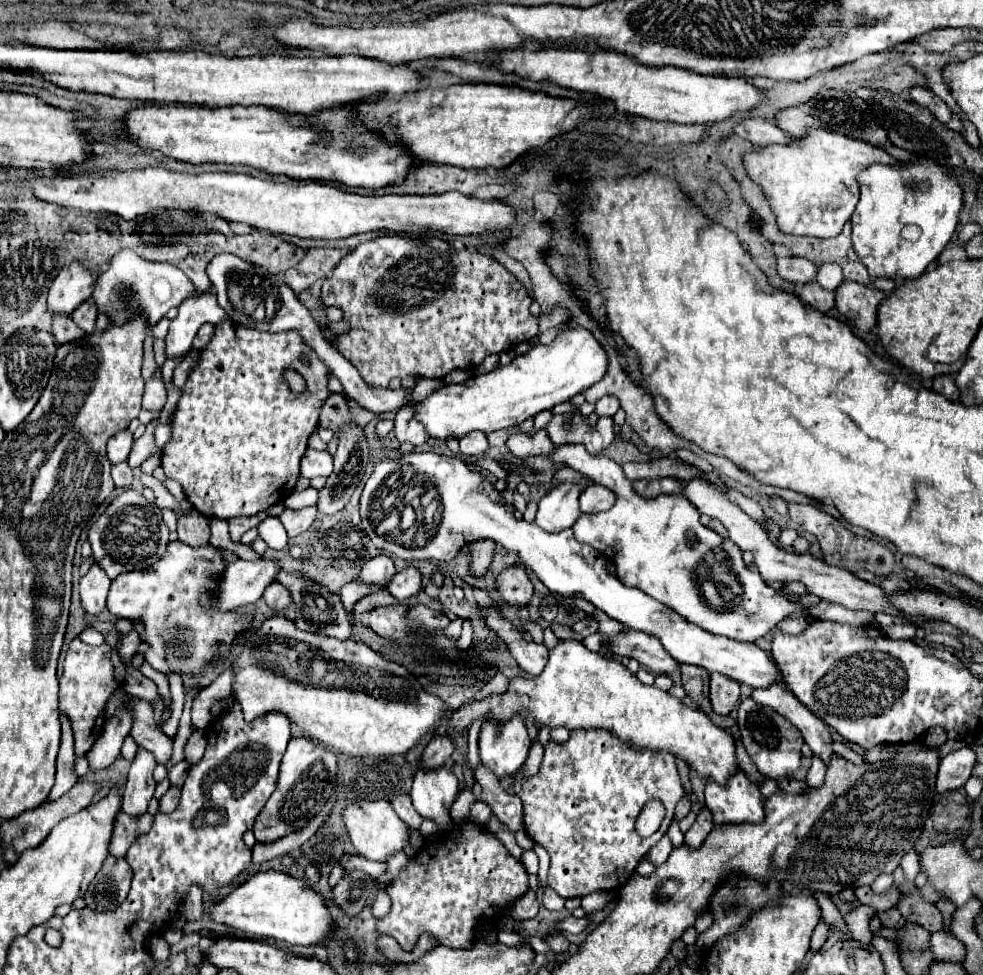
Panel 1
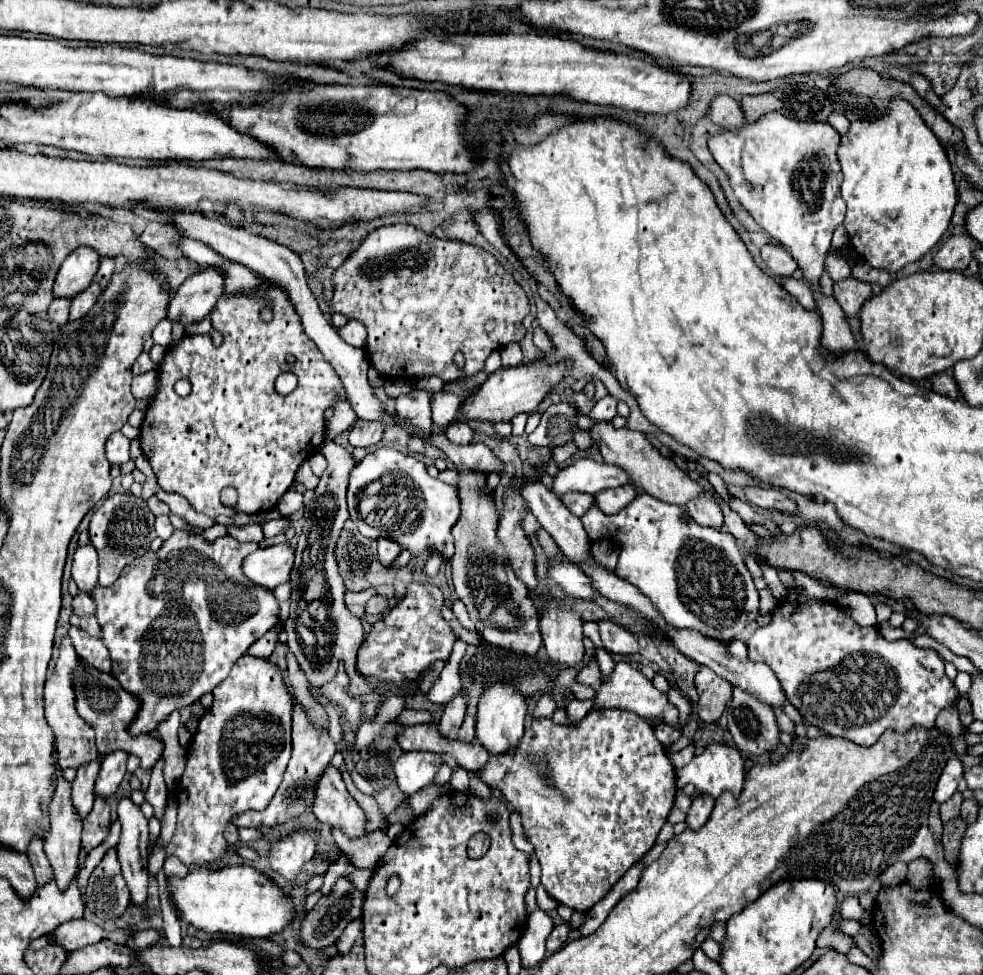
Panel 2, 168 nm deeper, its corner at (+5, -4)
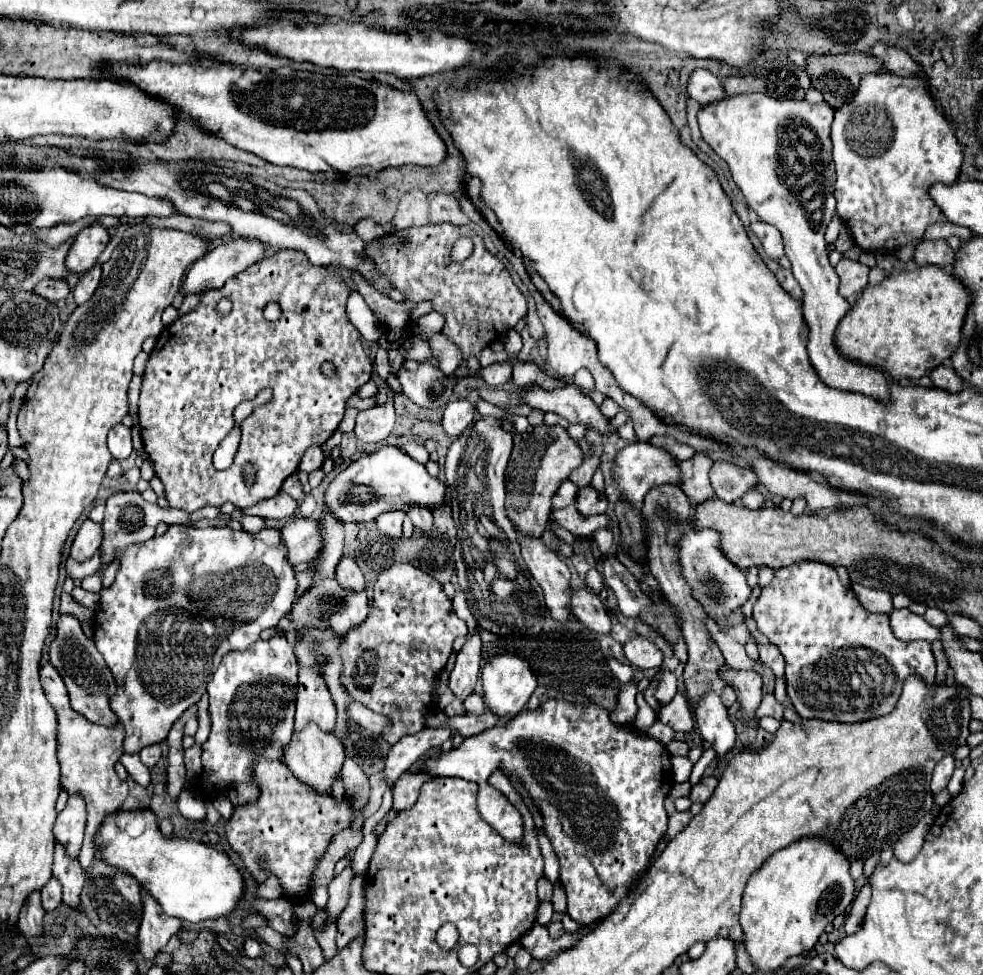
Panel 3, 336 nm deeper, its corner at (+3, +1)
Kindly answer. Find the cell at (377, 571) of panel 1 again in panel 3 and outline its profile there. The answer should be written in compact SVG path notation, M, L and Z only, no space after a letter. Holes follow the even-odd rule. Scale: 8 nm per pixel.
M381 513L375 523L379 527L379 531L387 537L401 537L401 525L403 525L403 517L405 513Z

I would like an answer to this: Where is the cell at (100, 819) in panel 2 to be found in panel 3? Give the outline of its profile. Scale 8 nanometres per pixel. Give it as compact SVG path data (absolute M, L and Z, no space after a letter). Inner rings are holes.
M45 663L41 667L41 683L45 689L45 695L49 697L49 703L53 705L57 713L57 761L61 765L61 789L67 791L67 795L81 795L87 805L87 829L85 829L85 841L79 853L79 863L83 869L89 869L95 859L93 849L93 837L107 813L113 813L121 809L125 801L127 783L117 777L115 763L123 755L123 737L125 729L121 721L107 729L99 727L91 721L87 721L83 715L71 709L67 689L63 685L63 679L59 677L57 669L51 663Z

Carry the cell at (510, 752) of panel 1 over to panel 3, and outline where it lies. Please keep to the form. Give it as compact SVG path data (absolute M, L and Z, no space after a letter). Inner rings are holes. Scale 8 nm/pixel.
M501 653L501 655L495 655L481 671L481 679L483 679L483 697L485 697L485 703L487 707L499 717L499 719L509 719L509 717L515 717L529 701L531 693L535 691L537 687L537 679L529 667L529 663L525 659L521 659L519 655L515 653Z

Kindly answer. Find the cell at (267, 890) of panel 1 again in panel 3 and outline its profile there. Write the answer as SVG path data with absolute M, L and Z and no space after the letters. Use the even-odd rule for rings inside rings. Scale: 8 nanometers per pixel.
M119 809L107 815L101 829L97 829L93 845L107 865L135 877L171 917L191 923L219 919L229 915L243 897L241 873L233 867L227 853L195 839L165 837L151 809Z

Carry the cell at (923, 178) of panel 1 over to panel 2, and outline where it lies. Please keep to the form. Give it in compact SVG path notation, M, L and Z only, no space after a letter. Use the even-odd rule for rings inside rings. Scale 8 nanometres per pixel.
M889 102L885 118L875 122L853 122L847 136L841 136L839 162L845 176L841 196L847 204L843 226L851 238L851 244L865 258L865 262L877 270L895 274L907 264L921 260L931 248L937 246L949 228L953 208L957 204L957 186L943 146L909 102Z

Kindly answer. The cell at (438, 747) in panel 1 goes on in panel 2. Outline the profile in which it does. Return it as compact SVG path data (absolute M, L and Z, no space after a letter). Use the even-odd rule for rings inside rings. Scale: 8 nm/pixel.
M463 690L455 700L451 700L445 706L443 716L439 720L439 726L437 726L437 730L445 738L449 738L449 740L457 740L459 738L459 728L461 728L463 718L465 718L465 704L467 704L467 700L465 700L465 690Z

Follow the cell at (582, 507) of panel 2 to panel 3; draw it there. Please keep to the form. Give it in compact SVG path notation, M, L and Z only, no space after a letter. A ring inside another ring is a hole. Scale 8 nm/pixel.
M563 481L559 485L559 489L555 491L555 497L553 497L553 507L567 507L567 505L573 505L575 503L575 497L577 497L577 491L579 487L573 483L573 481Z

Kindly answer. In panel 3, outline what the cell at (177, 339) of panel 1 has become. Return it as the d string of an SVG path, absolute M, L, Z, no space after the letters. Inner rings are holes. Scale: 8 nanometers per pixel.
M237 237L233 241L225 241L219 247L207 251L201 259L197 259L185 281L183 281L183 293L203 293L205 289L217 289L227 279L235 277L249 265L257 263L267 255L267 249L257 239L245 239Z

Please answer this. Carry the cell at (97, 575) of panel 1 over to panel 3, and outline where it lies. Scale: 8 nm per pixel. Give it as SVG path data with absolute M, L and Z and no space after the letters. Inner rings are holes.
M85 519L83 525L79 527L77 535L75 535L73 545L71 545L71 557L77 561L89 559L101 547L101 539L103 539L101 525L93 523L91 519Z

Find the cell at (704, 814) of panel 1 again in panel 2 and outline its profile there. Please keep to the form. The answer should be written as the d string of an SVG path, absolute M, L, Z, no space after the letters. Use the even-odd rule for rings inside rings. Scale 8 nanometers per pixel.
M699 794L697 798L693 798L693 804L691 804L691 808L687 812L687 820L685 820L687 826L691 830L699 830L709 820L713 806L715 806L715 800L705 794Z

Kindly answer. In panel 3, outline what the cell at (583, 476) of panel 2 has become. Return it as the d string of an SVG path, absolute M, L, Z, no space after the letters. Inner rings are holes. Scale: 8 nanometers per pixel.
M631 443L631 445L627 445L621 453L617 453L613 471L615 471L615 481L617 481L619 493L631 505L635 505L635 509L641 509L643 497L647 495L647 491L651 487L657 487L657 485L663 485L663 483L669 483L669 485L681 485L683 483L683 473L679 469L679 461L669 451L655 447L651 443Z

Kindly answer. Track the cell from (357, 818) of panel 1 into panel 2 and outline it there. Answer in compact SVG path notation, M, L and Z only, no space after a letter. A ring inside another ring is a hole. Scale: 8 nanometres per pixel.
M329 766L317 786L313 814L319 822L339 828L345 838L359 840L369 836L367 814L357 800L347 792L337 768Z

